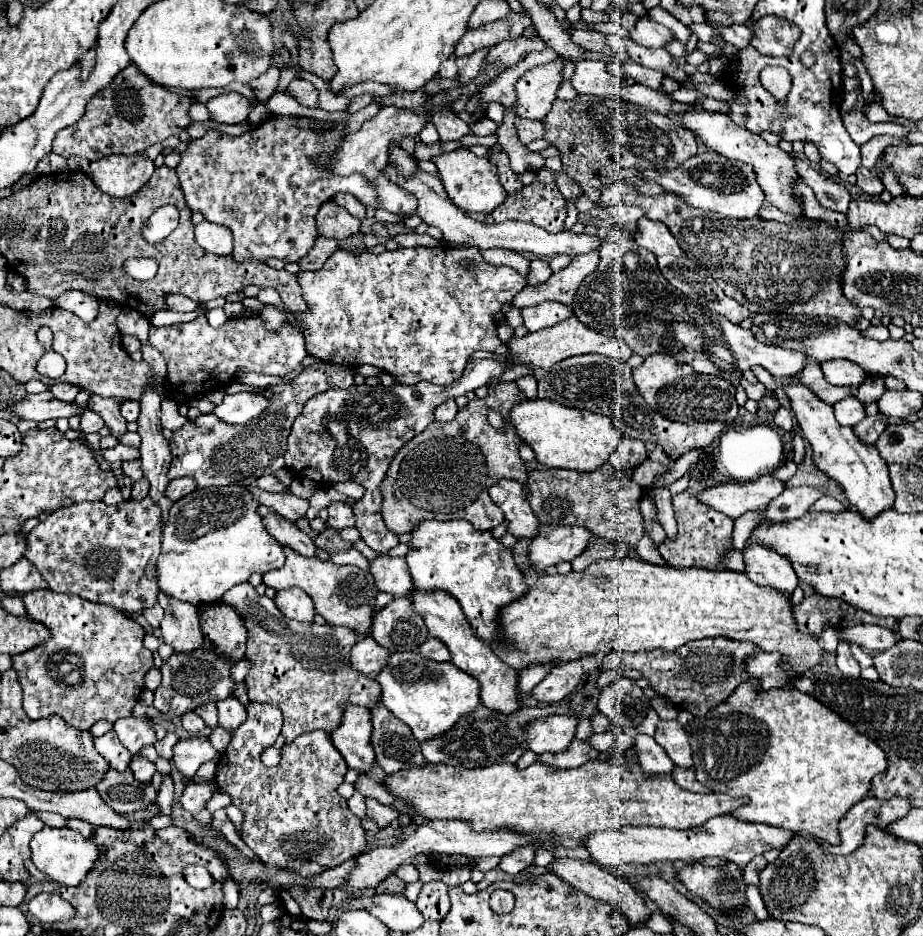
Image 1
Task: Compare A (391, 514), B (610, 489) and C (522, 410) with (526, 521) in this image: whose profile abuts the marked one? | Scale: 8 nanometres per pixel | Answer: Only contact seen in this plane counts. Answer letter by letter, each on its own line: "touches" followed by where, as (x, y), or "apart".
A: touches (493, 500)
B: touches (529, 505)
C: apart

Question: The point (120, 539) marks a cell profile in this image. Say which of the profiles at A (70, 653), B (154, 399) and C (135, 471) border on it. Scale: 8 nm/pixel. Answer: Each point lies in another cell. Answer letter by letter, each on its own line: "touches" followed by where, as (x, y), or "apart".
A: touches (88, 600)
B: touches (158, 508)
C: apart

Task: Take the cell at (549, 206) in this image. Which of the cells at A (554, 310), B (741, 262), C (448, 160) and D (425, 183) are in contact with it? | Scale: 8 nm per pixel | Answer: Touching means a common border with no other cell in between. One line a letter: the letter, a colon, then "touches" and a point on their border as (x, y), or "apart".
A: apart
B: apart
C: touches (496, 207)
D: touches (523, 221)

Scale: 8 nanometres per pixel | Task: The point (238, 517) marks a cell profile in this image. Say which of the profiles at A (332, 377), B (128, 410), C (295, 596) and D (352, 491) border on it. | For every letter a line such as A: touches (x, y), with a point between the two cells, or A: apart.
A: touches (219, 486)
B: apart
C: apart
D: apart

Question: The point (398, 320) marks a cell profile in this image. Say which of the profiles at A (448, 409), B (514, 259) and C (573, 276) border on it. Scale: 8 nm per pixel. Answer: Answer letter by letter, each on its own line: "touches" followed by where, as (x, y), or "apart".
A: apart
B: touches (499, 264)
C: touches (517, 293)

